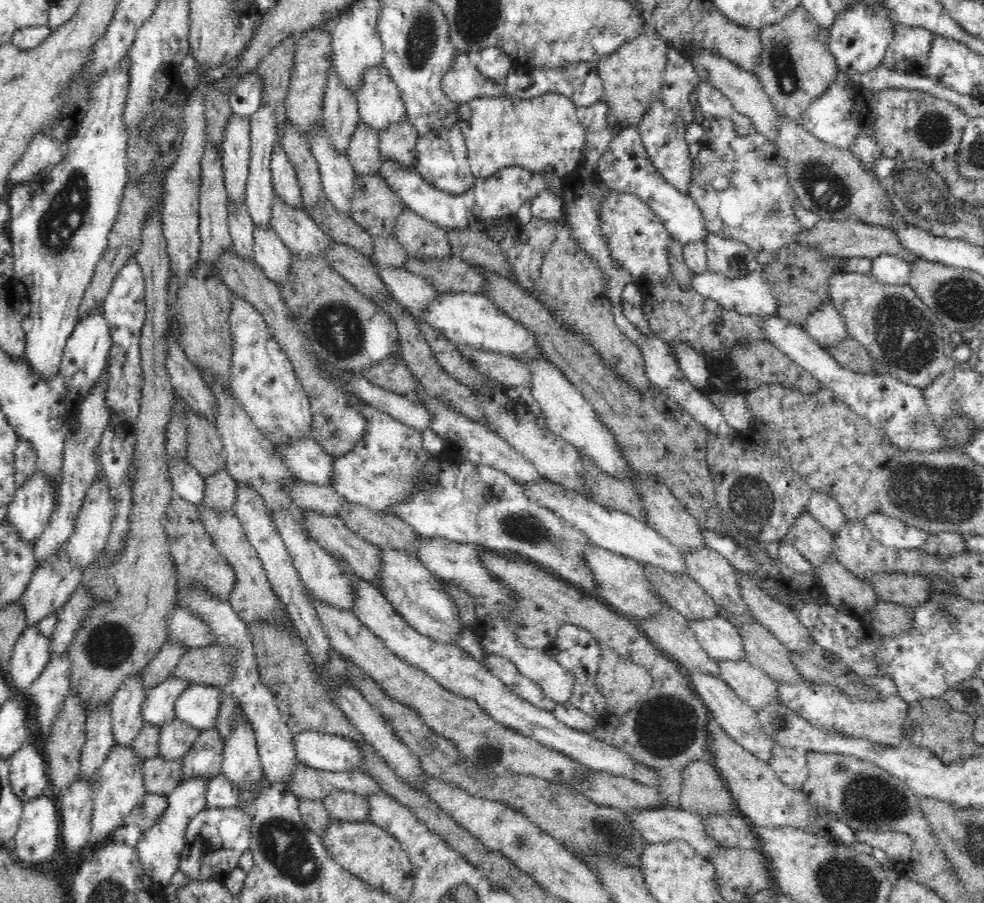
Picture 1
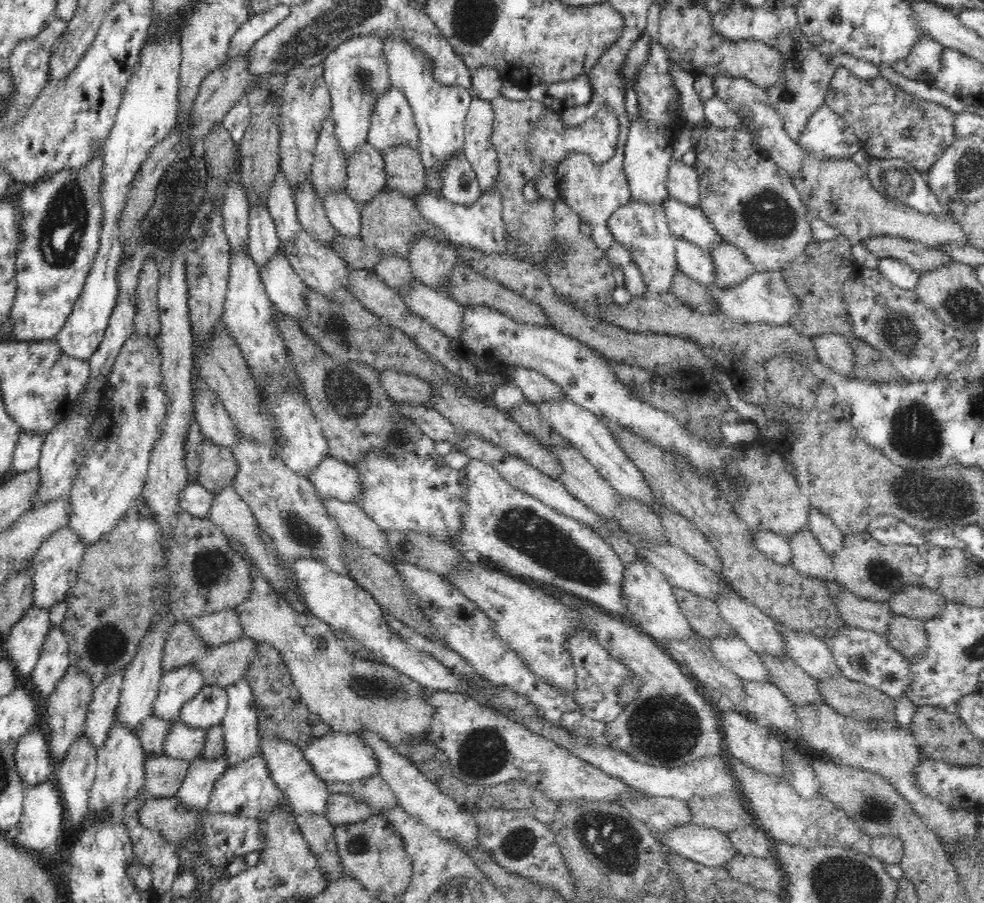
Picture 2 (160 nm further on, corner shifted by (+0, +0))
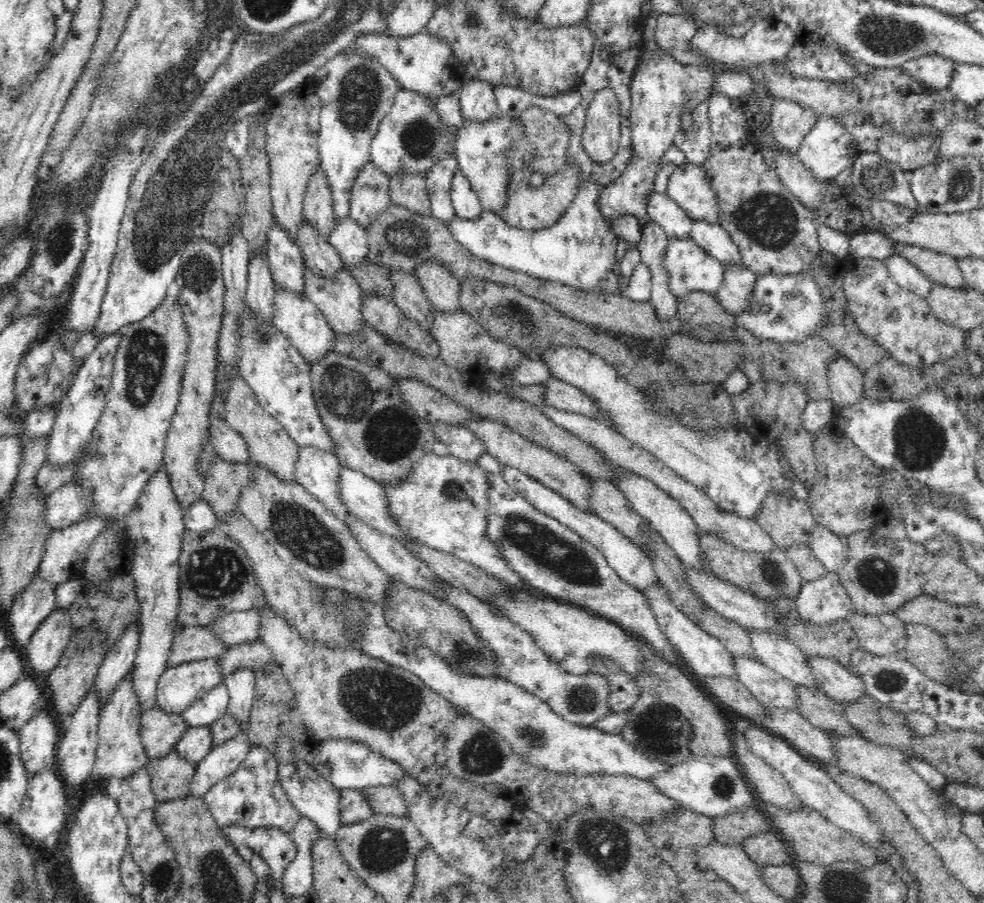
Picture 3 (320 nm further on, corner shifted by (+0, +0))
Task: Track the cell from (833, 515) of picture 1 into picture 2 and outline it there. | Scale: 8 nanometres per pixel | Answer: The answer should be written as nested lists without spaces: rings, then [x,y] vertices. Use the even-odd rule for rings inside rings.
[[[810,508],[807,529],[816,537],[821,549],[832,557],[844,546],[845,535],[838,530],[831,518],[822,514],[817,508]]]

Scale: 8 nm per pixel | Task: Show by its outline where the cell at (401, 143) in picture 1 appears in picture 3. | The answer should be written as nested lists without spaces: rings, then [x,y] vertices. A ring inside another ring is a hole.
[[[398,174],[391,179],[389,190],[392,205],[403,206],[424,217],[431,216],[427,183],[420,175]]]

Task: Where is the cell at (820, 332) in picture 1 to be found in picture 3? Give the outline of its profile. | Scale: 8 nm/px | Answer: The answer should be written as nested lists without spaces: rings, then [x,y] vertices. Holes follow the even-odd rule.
[[[842,355],[828,364],[827,377],[832,389],[830,399],[840,410],[853,409],[864,398],[864,373]]]

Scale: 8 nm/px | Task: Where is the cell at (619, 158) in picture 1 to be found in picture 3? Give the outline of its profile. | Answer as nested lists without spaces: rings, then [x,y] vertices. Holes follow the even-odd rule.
[[[693,220],[690,238],[720,264],[726,266],[742,263],[739,248],[719,223],[711,224]]]

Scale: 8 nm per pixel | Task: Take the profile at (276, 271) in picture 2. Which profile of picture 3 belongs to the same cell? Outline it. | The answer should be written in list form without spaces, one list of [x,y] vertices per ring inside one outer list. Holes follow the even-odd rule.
[[[276,289],[274,298],[273,325],[291,342],[294,348],[298,349],[302,358],[310,365],[320,362],[328,352],[332,352],[334,331],[330,328],[327,318],[318,310],[305,293],[294,295],[288,289]]]

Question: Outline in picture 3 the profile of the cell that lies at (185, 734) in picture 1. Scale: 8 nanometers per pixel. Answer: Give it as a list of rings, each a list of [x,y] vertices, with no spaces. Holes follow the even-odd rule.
[[[189,726],[184,732],[184,736],[176,742],[174,750],[184,760],[200,763],[213,747],[213,738],[209,726]]]

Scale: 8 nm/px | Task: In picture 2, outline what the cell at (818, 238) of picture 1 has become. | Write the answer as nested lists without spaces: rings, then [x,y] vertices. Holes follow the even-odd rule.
[[[870,237],[866,238],[863,244],[879,259],[897,258],[921,274],[940,268],[940,266],[948,266],[950,262],[953,262],[940,249],[930,248],[921,242],[908,240],[907,238]]]

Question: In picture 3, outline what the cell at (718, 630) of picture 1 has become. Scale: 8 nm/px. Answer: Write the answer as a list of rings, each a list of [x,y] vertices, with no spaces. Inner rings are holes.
[[[735,658],[737,679],[764,707],[797,711],[799,695],[792,682],[785,680],[780,674],[767,668],[760,660],[752,658]]]

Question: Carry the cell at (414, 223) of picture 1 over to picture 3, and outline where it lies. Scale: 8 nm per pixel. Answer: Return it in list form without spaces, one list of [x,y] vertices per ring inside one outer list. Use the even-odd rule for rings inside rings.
[[[434,258],[416,266],[415,272],[428,301],[438,312],[456,312],[460,309],[461,283]]]

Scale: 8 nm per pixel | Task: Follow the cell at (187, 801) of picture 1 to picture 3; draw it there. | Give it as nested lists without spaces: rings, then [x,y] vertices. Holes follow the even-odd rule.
[[[241,732],[213,747],[204,760],[197,763],[195,776],[190,783],[190,794],[203,798],[212,786],[239,770],[251,745],[248,732]]]

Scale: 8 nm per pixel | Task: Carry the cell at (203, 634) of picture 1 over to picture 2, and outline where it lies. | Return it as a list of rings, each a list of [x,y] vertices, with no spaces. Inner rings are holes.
[[[226,609],[188,620],[208,648],[243,638],[243,627],[236,609]]]

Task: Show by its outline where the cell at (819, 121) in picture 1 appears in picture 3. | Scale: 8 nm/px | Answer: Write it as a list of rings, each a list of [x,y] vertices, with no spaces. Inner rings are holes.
[[[820,116],[812,130],[804,137],[797,154],[800,162],[812,172],[813,177],[820,183],[824,183],[833,180],[846,168],[850,168],[855,164],[855,157],[859,156],[860,151],[854,143],[855,138],[840,121],[836,118]]]

